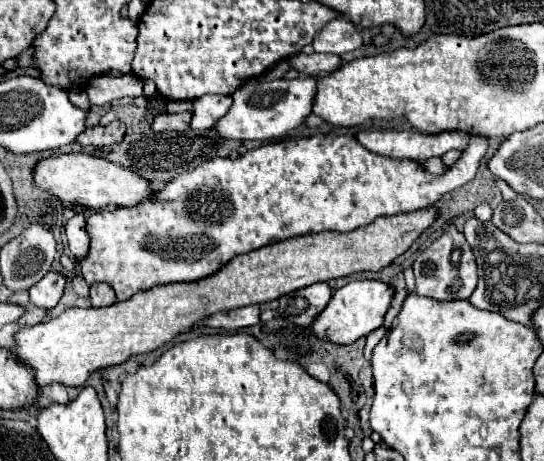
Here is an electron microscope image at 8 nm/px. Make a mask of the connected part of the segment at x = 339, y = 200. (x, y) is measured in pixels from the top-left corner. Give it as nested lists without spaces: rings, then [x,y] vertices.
[[[317,134],[311,138],[271,142],[267,146],[249,150],[235,160],[207,160],[193,172],[175,176],[163,190],[155,192],[153,200],[141,202],[137,208],[103,208],[91,214],[87,218],[91,248],[89,254],[79,260],[79,268],[89,284],[107,282],[121,302],[157,284],[199,280],[217,272],[233,256],[285,238],[321,230],[351,232],[371,224],[379,216],[397,216],[429,208],[445,192],[451,192],[473,180],[485,150],[487,140],[483,136],[471,136],[471,142],[459,162],[443,176],[433,176],[411,160],[391,160],[377,156],[361,146],[351,134]]]

